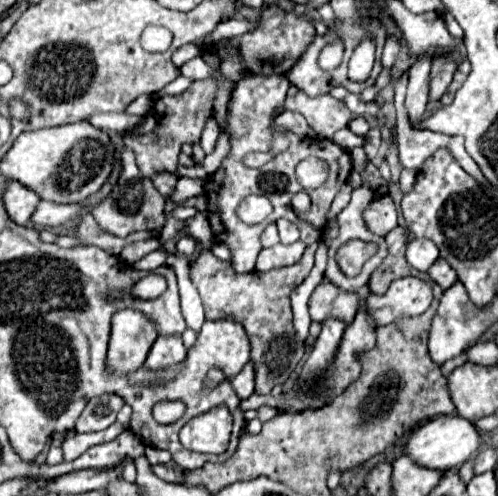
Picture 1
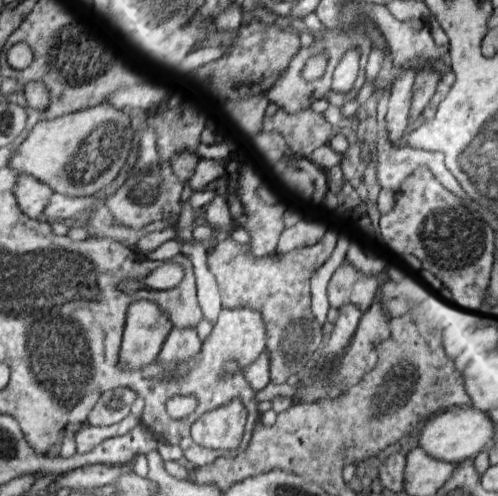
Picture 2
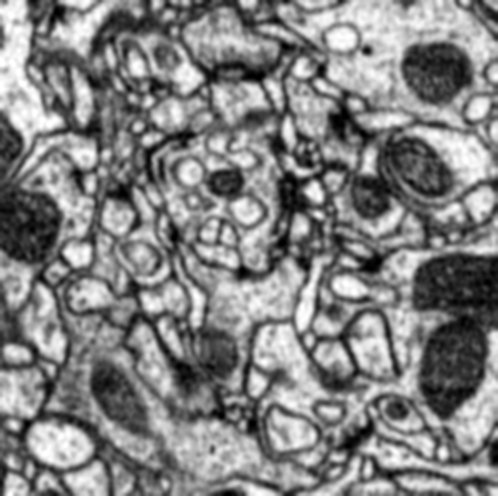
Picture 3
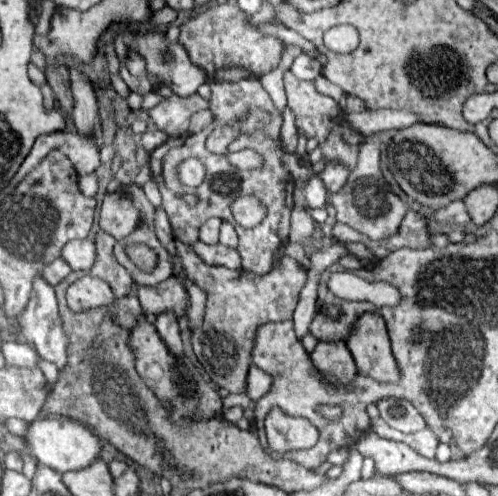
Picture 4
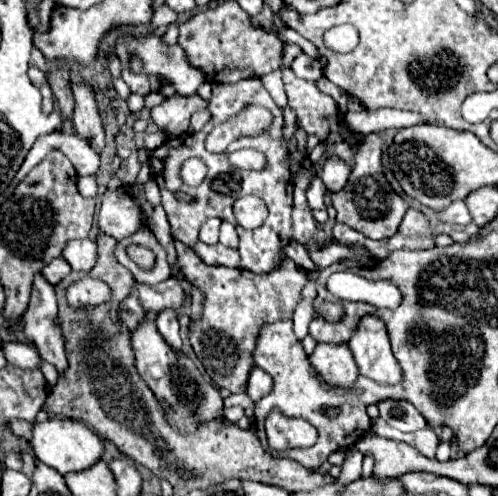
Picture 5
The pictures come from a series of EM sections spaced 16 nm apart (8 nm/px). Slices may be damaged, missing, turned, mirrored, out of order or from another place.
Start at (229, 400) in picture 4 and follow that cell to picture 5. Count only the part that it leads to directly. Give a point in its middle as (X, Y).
(242, 400)

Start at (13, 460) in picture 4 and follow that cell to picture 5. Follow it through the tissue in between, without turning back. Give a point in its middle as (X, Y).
(12, 461)

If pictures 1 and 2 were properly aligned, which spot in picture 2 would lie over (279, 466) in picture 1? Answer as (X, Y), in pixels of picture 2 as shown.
(294, 457)

